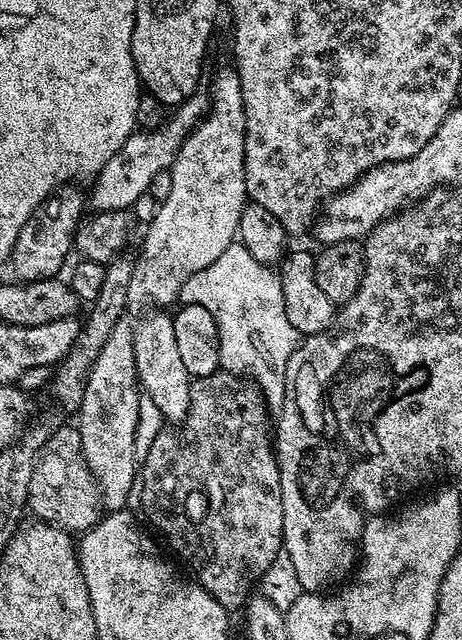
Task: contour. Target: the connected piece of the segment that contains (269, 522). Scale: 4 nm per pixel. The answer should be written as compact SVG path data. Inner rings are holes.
M219 371L212 376L195 378L189 389L189 412L187 417L180 423L178 433L163 429L148 451L143 454L140 463L140 486L138 494L141 497L141 512L146 512L146 517L166 536L166 541L179 553L180 556L188 563L189 567L196 573L194 575L197 584L207 589L216 599L216 603L229 610L241 608L248 597L246 593L246 572L261 575L265 572L272 561L276 558L282 549L282 533L284 521L283 493L280 491L280 473L277 452L273 444L272 421L268 419L267 404L261 395L261 392L252 385L247 385L243 380L235 377L234 374Z

